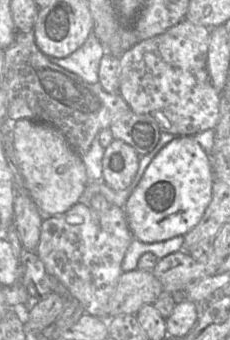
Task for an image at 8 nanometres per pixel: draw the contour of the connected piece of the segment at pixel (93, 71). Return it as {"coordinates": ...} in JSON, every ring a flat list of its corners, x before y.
{"coordinates":[[92,31,84,44,75,52,65,58,49,56,49,60,66,70,75,73,88,83,99,82,99,68,105,47]]}

